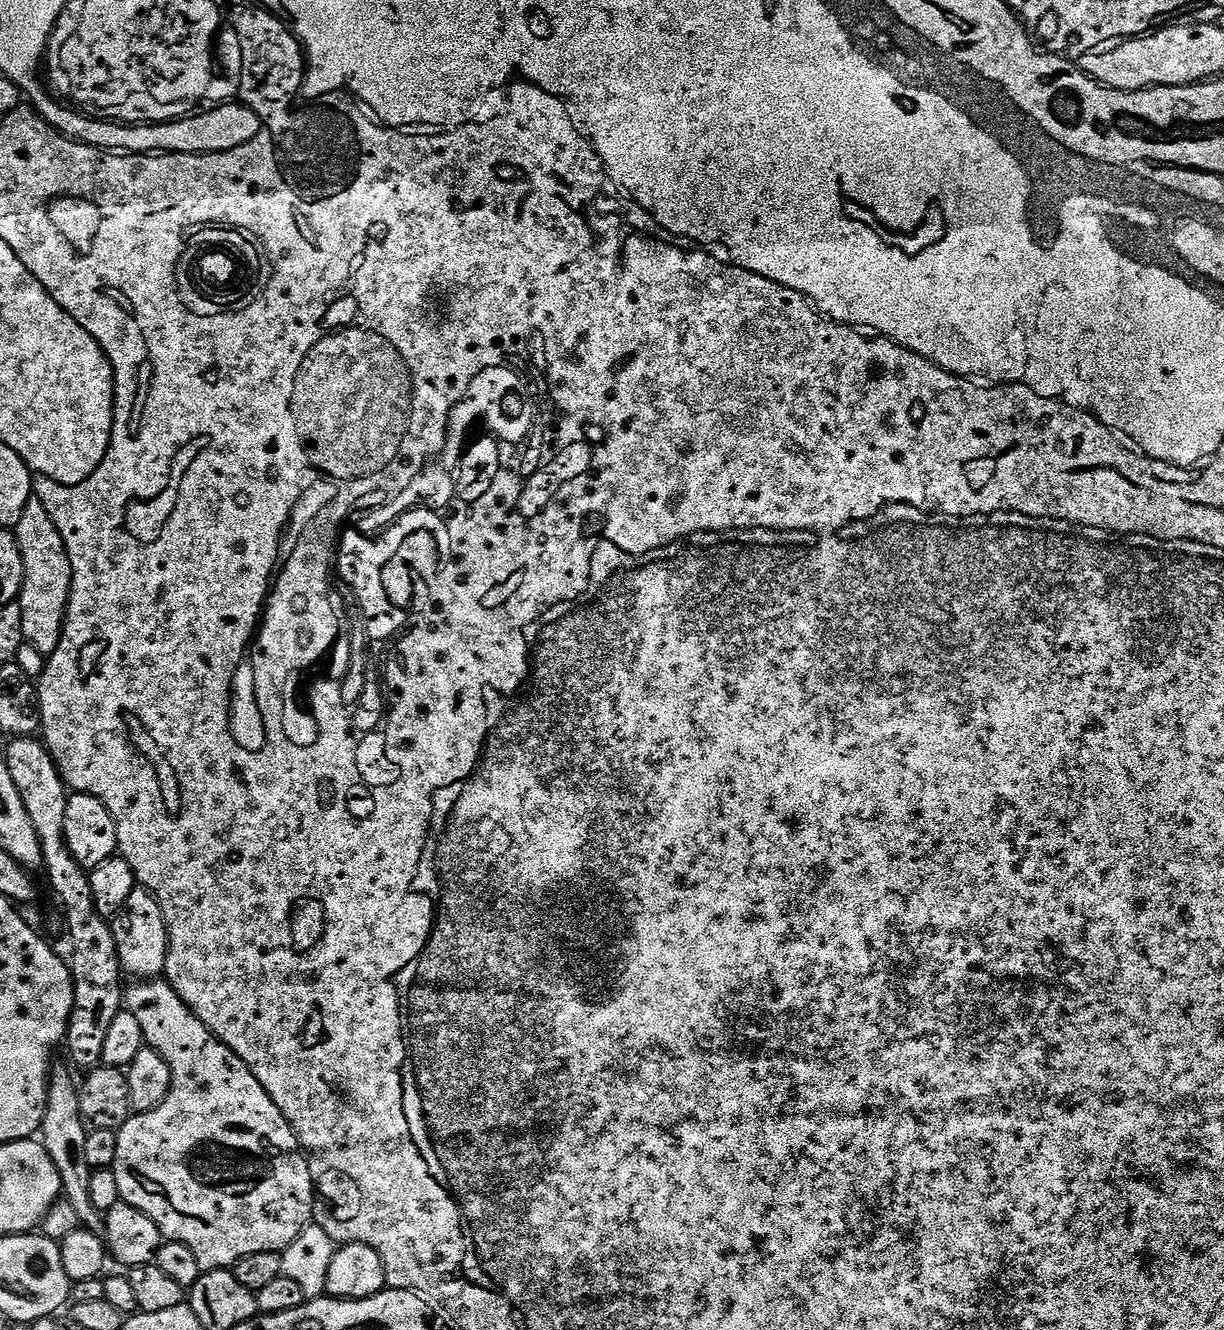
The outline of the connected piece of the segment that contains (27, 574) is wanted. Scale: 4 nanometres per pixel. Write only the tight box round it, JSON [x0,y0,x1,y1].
[14,498,72,658]

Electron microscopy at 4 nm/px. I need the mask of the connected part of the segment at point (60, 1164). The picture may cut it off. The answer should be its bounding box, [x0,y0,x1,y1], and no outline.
[38,1062,105,1233]

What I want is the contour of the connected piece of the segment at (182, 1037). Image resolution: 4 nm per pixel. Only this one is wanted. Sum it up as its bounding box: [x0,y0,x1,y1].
[111,978,314,1272]

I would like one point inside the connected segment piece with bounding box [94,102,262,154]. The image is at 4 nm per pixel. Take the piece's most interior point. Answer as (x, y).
(226, 125)

